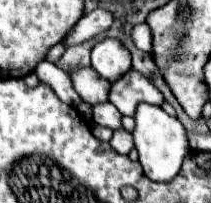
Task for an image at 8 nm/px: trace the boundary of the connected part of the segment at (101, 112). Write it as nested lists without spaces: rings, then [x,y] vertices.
[[[109,101],[97,103],[97,105],[93,105],[93,121],[117,131],[121,127],[121,113],[117,113],[117,109],[113,109],[113,105],[109,105]]]

